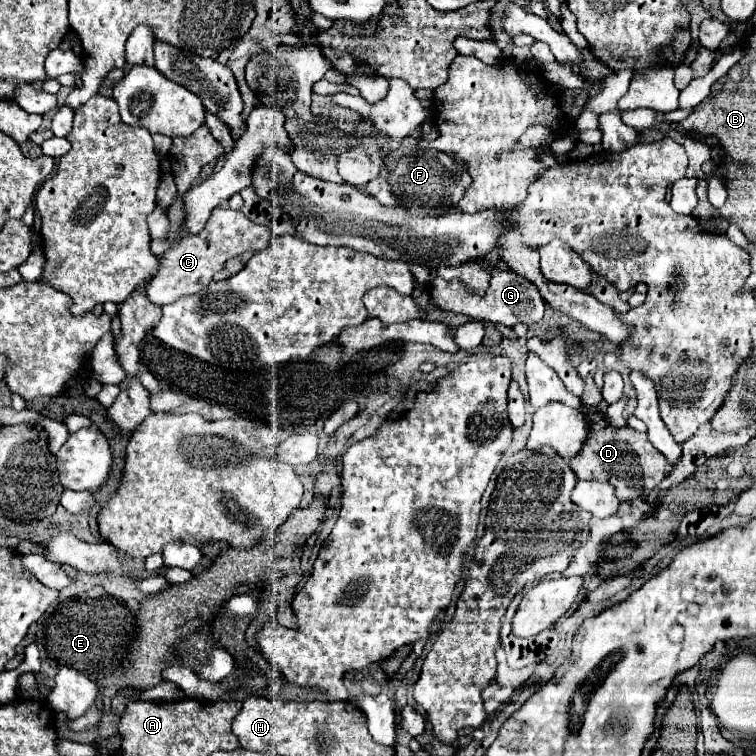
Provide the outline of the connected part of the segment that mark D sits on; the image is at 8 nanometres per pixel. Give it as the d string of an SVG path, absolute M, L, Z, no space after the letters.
M588 407L588 437L578 451L578 455L570 461L570 469L574 471L576 479L596 479L614 485L616 497L620 501L632 501L650 493L664 477L666 477L666 457L648 441L646 433L640 433L630 427L612 427L606 421L606 415L600 413L596 407Z

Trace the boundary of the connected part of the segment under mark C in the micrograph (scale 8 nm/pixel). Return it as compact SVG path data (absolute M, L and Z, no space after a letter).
M178 193L178 201L174 201L168 207L168 219L170 219L170 231L166 239L170 239L170 249L162 255L162 269L158 275L144 287L146 297L154 305L168 305L172 301L178 301L184 295L192 295L208 287L214 273L218 273L224 263L232 257L238 257L246 251L260 251L270 245L272 231L266 225L258 225L248 221L241 211L222 209L213 210L205 228L197 235L190 235L182 231L182 197L186 193Z

